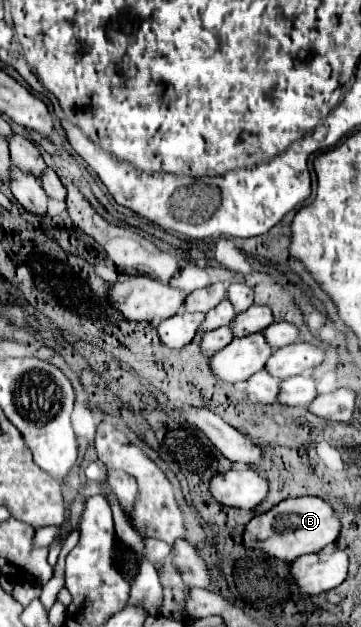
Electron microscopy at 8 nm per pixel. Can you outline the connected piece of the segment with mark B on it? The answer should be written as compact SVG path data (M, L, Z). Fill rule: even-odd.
M318 496L288 498L274 506L270 512L252 518L246 524L244 544L248 548L260 548L280 560L296 560L298 556L320 552L324 546L334 544L340 534L340 520L334 508Z

